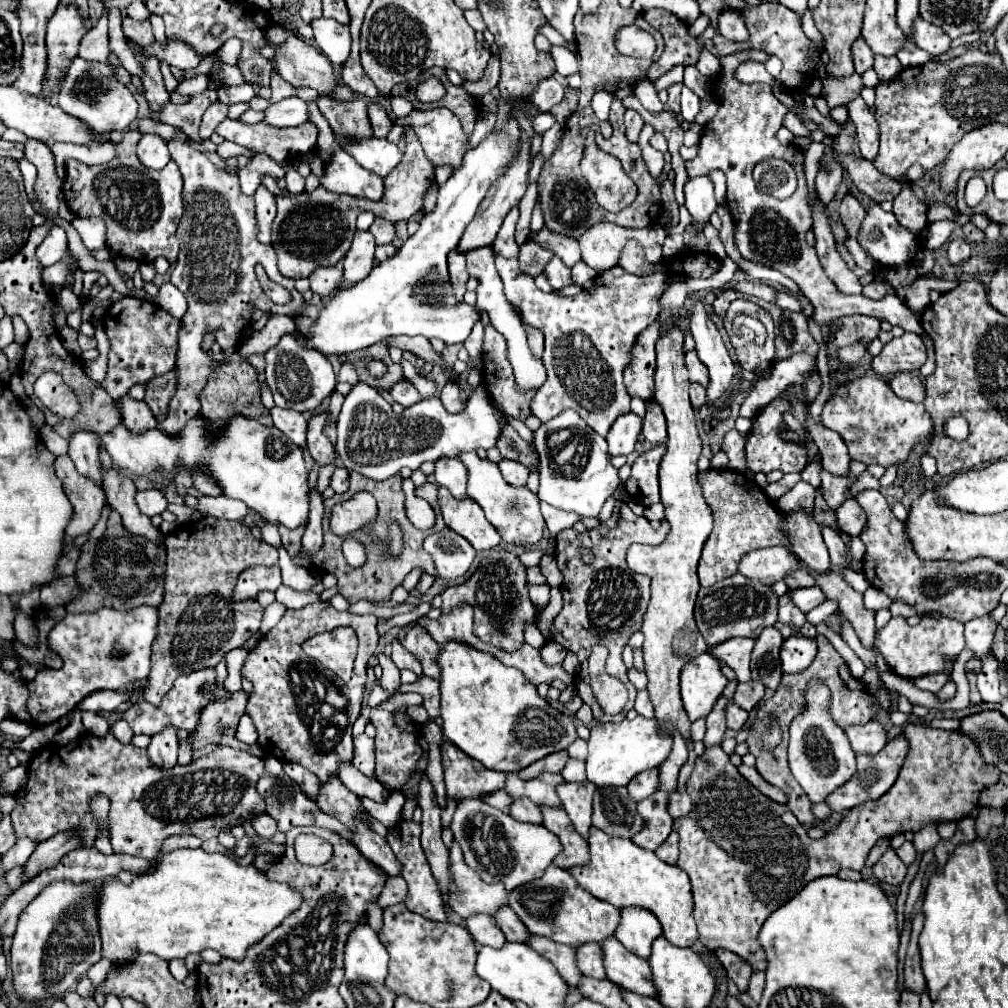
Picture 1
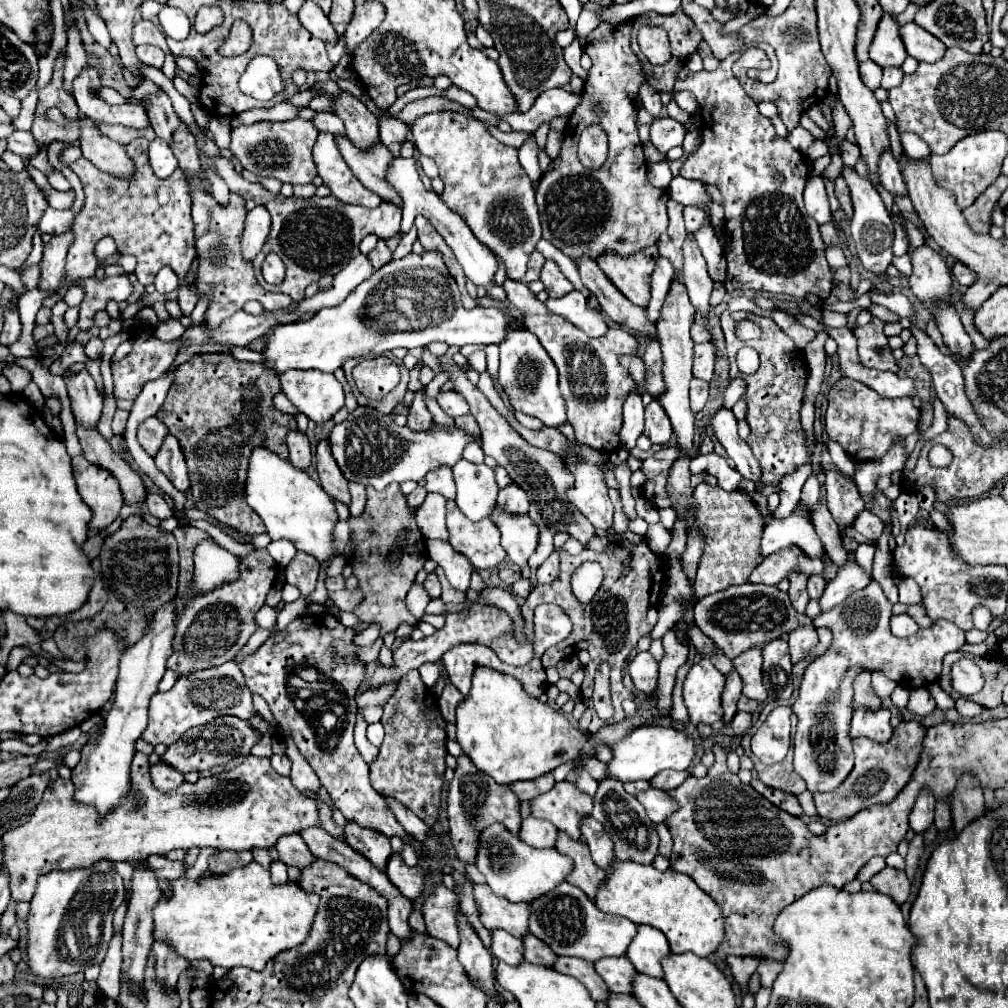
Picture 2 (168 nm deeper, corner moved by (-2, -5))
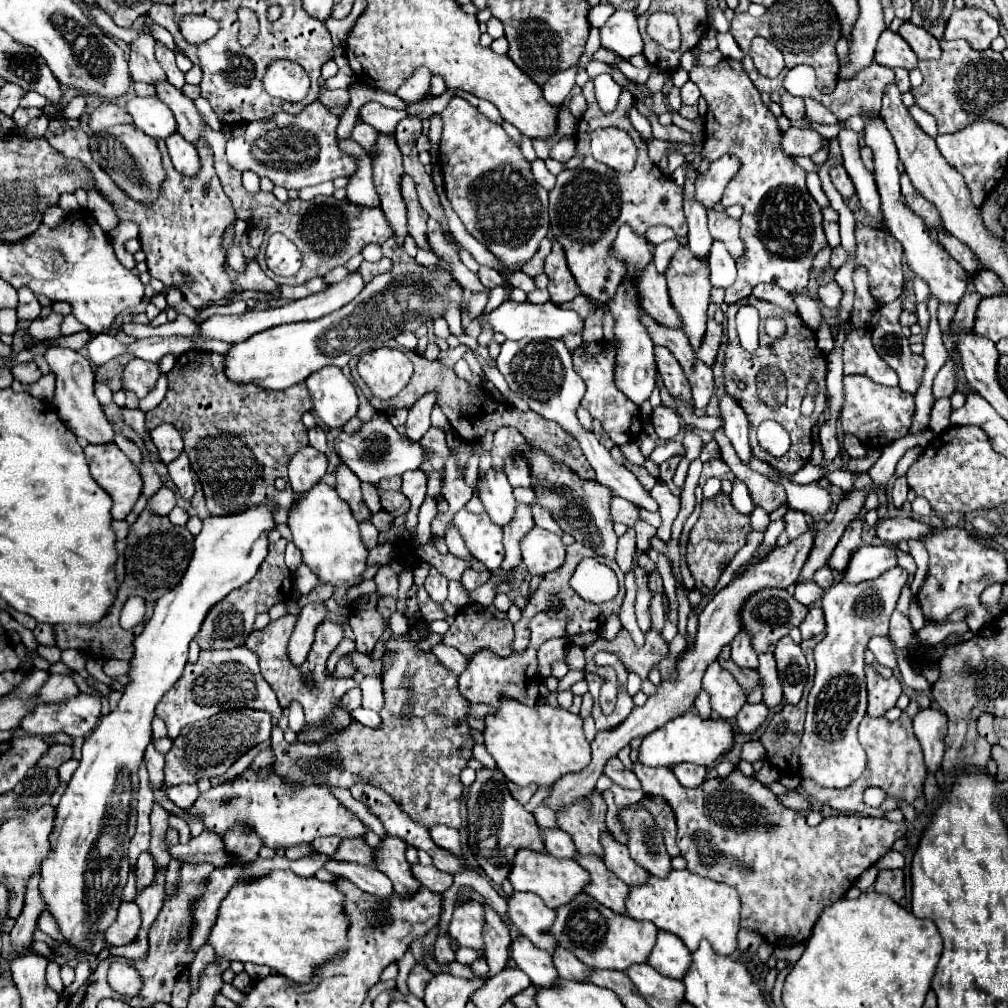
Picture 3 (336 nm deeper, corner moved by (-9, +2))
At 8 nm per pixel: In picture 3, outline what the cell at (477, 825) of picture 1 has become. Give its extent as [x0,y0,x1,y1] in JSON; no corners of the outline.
[509,849,589,909]

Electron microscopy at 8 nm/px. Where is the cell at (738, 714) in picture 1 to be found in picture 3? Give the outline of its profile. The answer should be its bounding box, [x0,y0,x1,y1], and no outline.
[737,703,769,733]

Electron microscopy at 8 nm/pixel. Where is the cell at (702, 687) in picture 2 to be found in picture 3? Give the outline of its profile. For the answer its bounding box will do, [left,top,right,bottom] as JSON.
[701,661,747,719]

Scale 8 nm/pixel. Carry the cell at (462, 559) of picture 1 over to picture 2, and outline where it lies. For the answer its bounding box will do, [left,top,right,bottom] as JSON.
[426,540,474,592]

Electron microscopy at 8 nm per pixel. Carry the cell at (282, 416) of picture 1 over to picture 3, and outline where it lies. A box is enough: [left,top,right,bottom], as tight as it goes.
[289,445,327,493]

